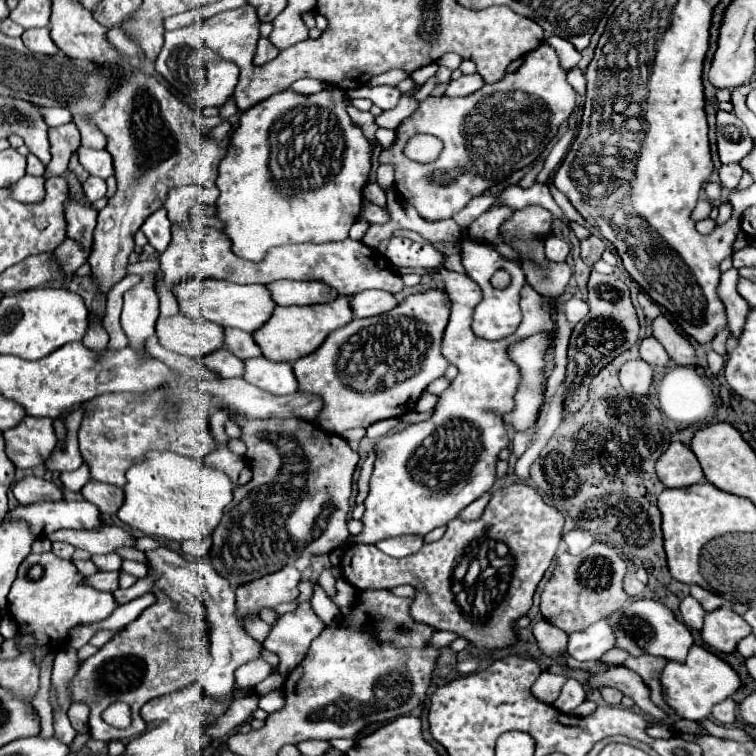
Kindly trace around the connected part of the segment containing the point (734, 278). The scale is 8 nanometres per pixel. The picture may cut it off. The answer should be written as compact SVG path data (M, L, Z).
M732 267L730 271L722 273L720 277L720 287L718 287L718 293L724 301L724 307L726 307L726 315L728 315L728 329L730 329L730 335L732 337L740 337L742 329L744 329L744 323L746 323L746 315L750 311L750 307L746 305L746 301L738 295L736 291L736 285L738 285L738 271Z

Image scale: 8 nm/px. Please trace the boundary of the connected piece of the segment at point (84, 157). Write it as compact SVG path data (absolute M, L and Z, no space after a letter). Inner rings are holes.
M80 145L76 149L76 153L78 153L78 159L80 159L80 165L88 173L92 173L96 177L102 177L102 179L106 179L106 177L110 177L114 173L112 157L110 157L110 153L106 149L98 151L98 149L88 149L88 147Z

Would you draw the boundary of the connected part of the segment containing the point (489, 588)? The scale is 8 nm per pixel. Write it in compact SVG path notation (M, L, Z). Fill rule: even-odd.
M514 483L492 493L480 519L452 519L440 541L404 559L388 557L376 545L352 545L342 555L342 575L358 589L414 585L418 589L412 605L416 621L438 631L454 631L478 647L502 649L516 641L514 621L530 609L536 585L562 541L562 529L564 515L558 509L546 505L534 487ZM482 597L484 609L478 609Z

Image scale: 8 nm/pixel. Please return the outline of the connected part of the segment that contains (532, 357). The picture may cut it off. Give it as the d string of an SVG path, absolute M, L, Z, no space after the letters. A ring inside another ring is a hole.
M538 333L510 347L512 361L518 363L522 369L522 385L516 393L516 409L504 415L504 421L508 421L516 431L524 431L536 423L538 409L542 405L542 365L548 339L550 337L546 333Z

